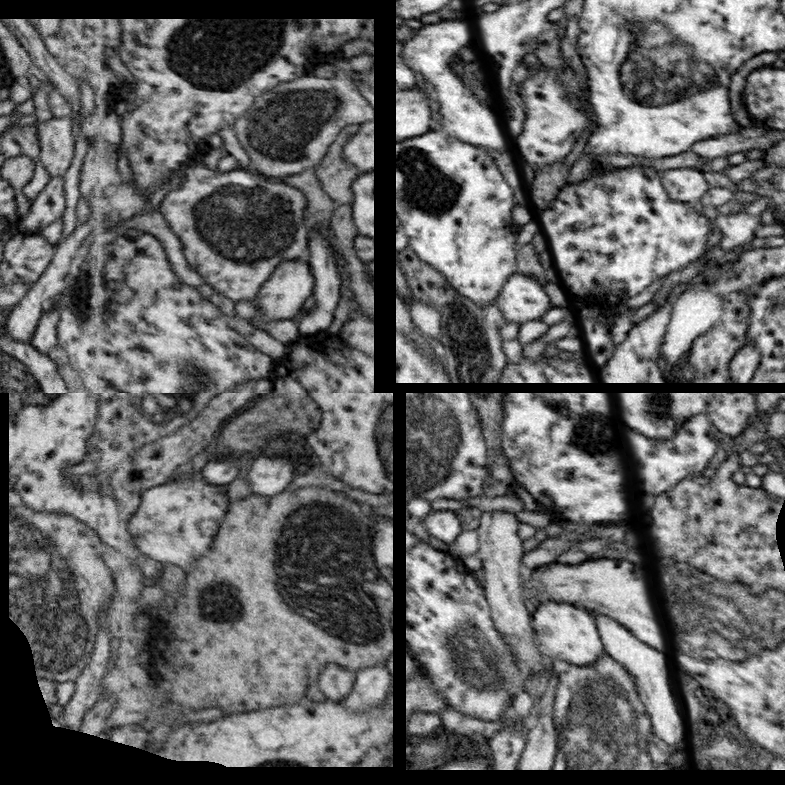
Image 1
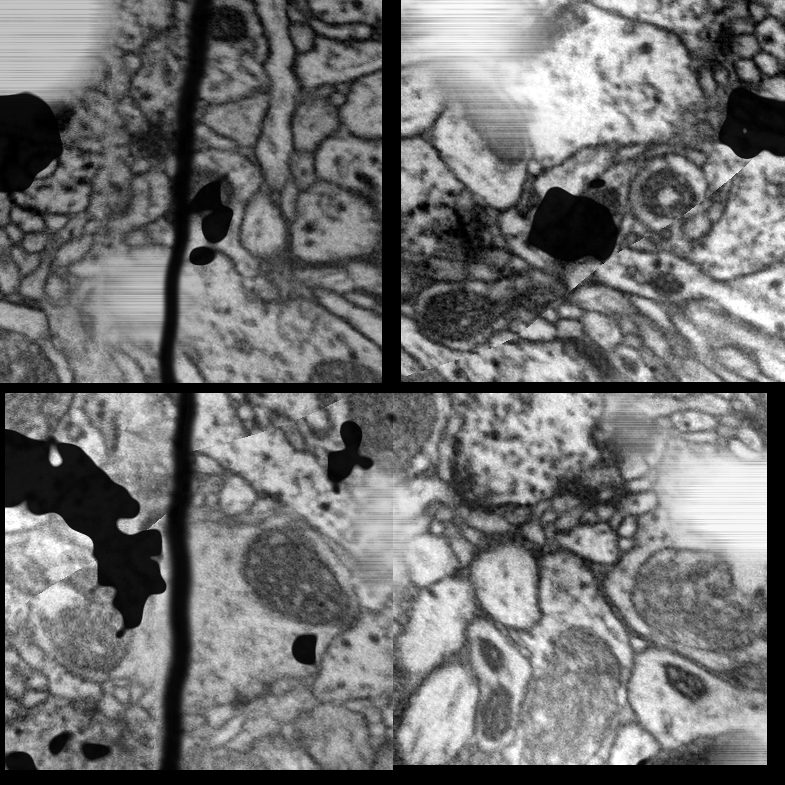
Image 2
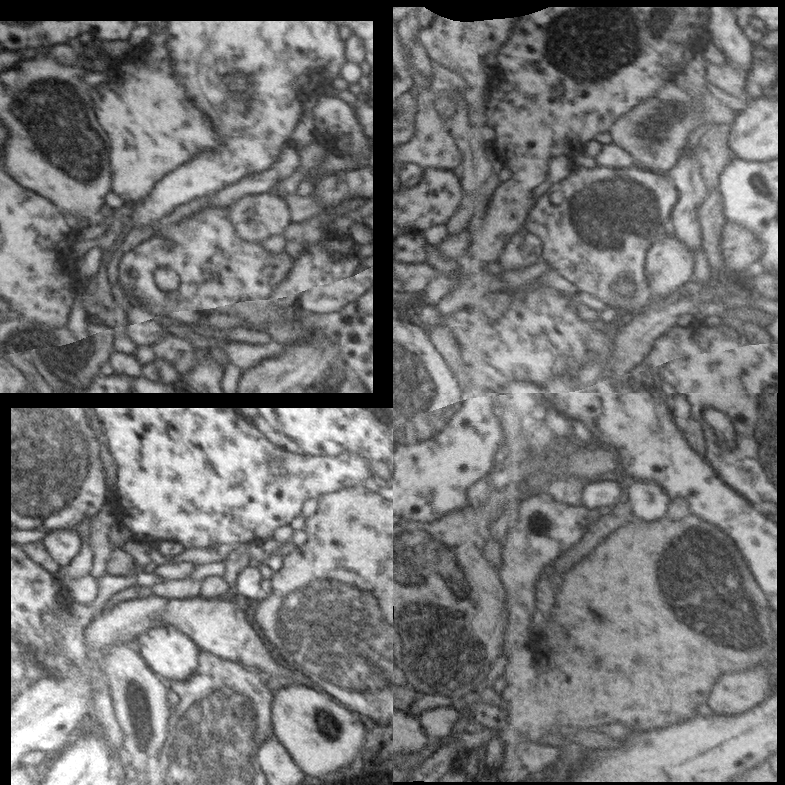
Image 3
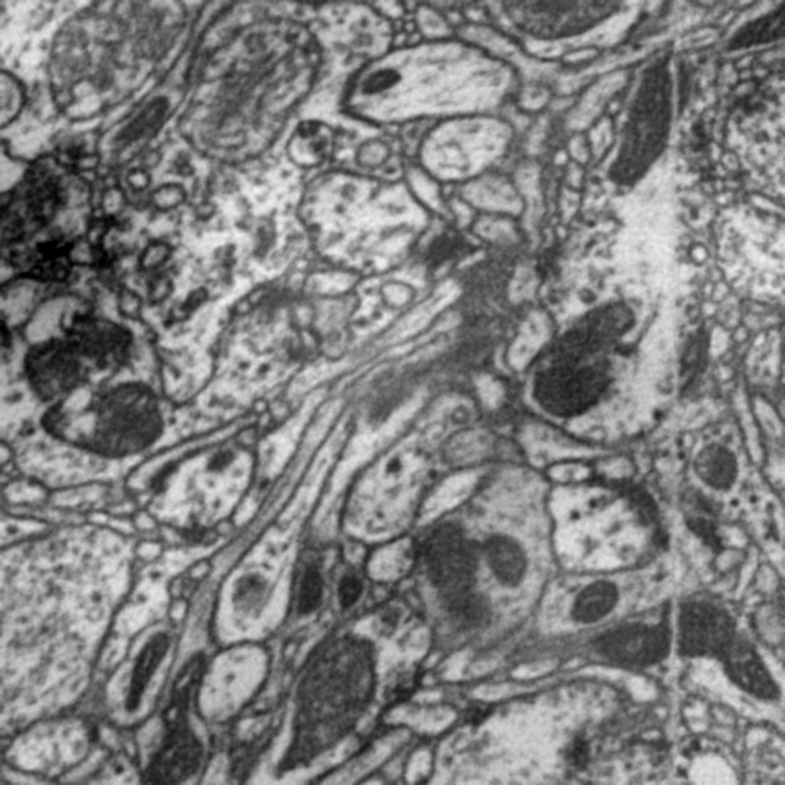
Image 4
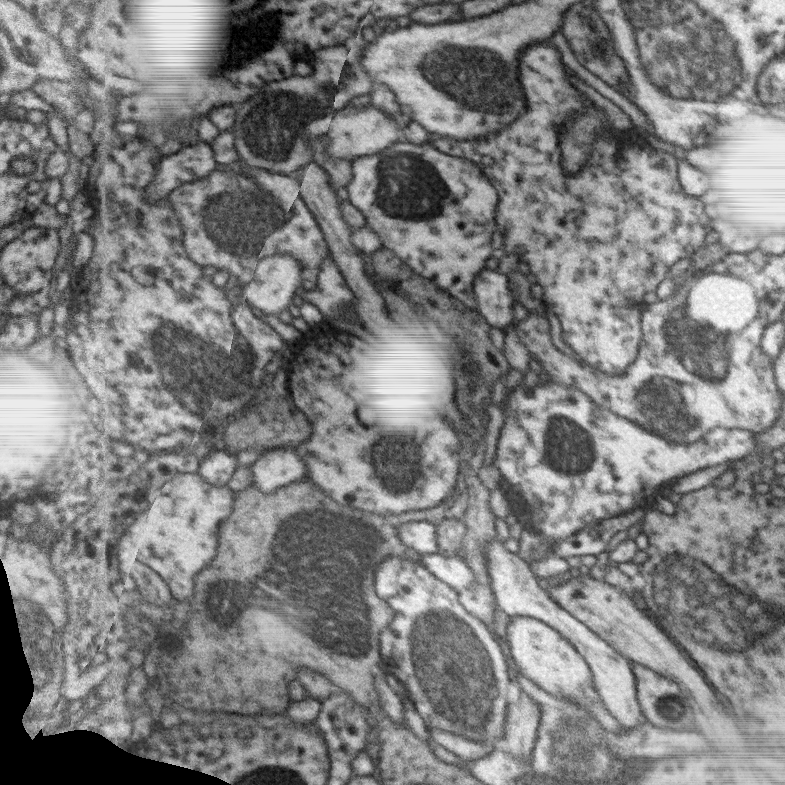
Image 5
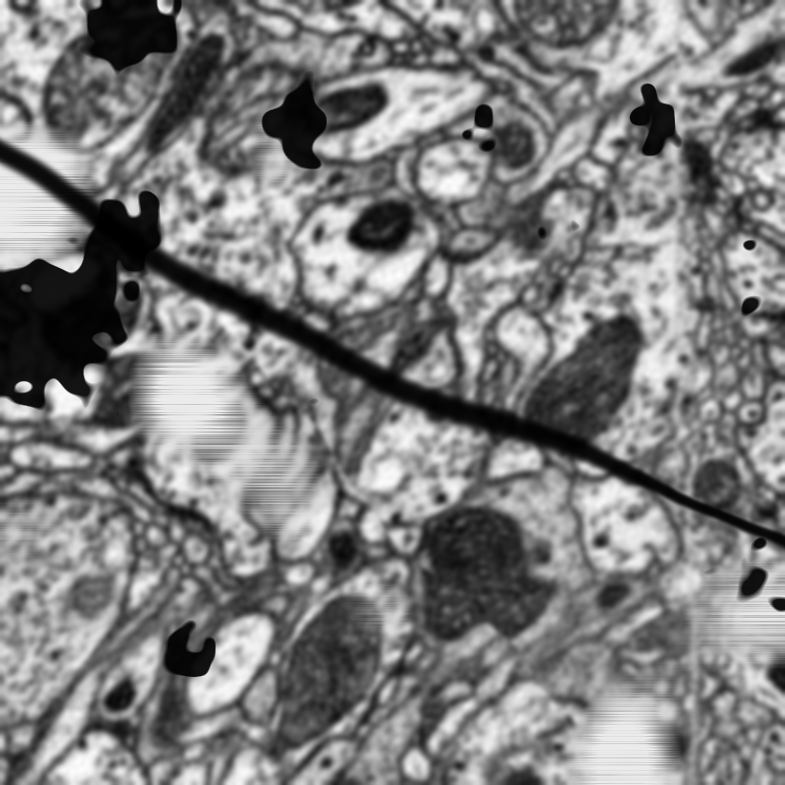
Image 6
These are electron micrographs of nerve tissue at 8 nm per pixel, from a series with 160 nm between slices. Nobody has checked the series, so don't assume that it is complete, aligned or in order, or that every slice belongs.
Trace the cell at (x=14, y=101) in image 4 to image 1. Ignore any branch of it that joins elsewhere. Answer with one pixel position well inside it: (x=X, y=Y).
(x=778, y=101)

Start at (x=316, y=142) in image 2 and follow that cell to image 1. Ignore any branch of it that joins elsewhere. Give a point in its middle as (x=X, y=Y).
(x=338, y=177)

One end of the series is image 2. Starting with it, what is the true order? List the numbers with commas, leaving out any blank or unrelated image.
2, 3, 1, 5, 6, 4

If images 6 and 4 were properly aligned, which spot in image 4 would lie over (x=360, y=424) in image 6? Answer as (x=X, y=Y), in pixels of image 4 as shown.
(x=338, y=438)

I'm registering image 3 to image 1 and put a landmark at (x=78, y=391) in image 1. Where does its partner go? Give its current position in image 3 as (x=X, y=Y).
(x=460, y=384)

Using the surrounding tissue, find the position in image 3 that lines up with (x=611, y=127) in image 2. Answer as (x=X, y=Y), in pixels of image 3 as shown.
(x=191, y=156)

